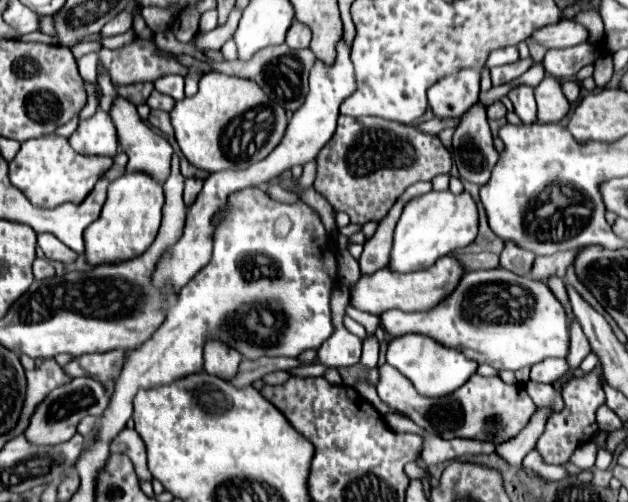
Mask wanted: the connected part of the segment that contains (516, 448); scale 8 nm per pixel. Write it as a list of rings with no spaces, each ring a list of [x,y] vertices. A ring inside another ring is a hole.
[[[538,408],[536,416],[532,416],[530,424],[524,426],[524,430],[520,432],[520,436],[508,440],[506,444],[500,444],[496,448],[496,452],[510,464],[514,466],[520,466],[522,464],[522,458],[536,446],[536,440],[540,438],[540,432],[544,432],[544,424],[546,424],[546,418],[548,418],[548,412],[552,412],[552,408]]]

